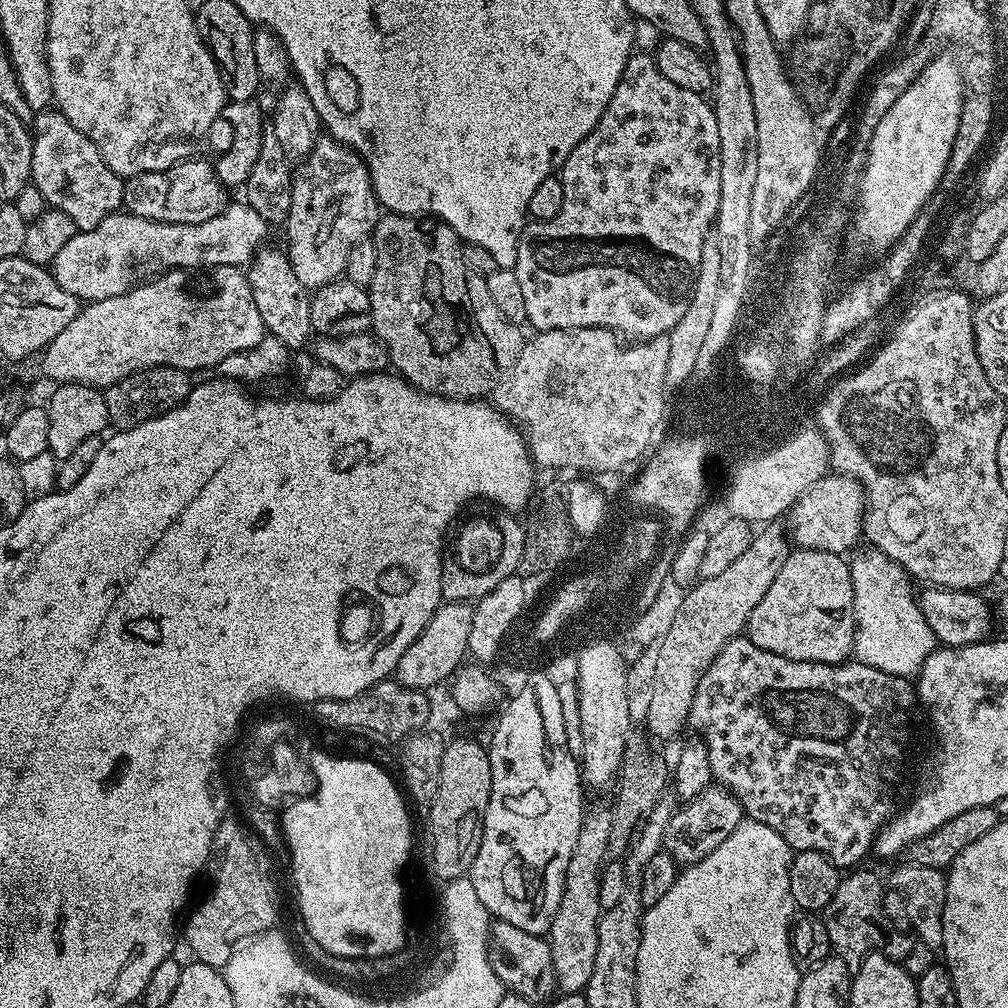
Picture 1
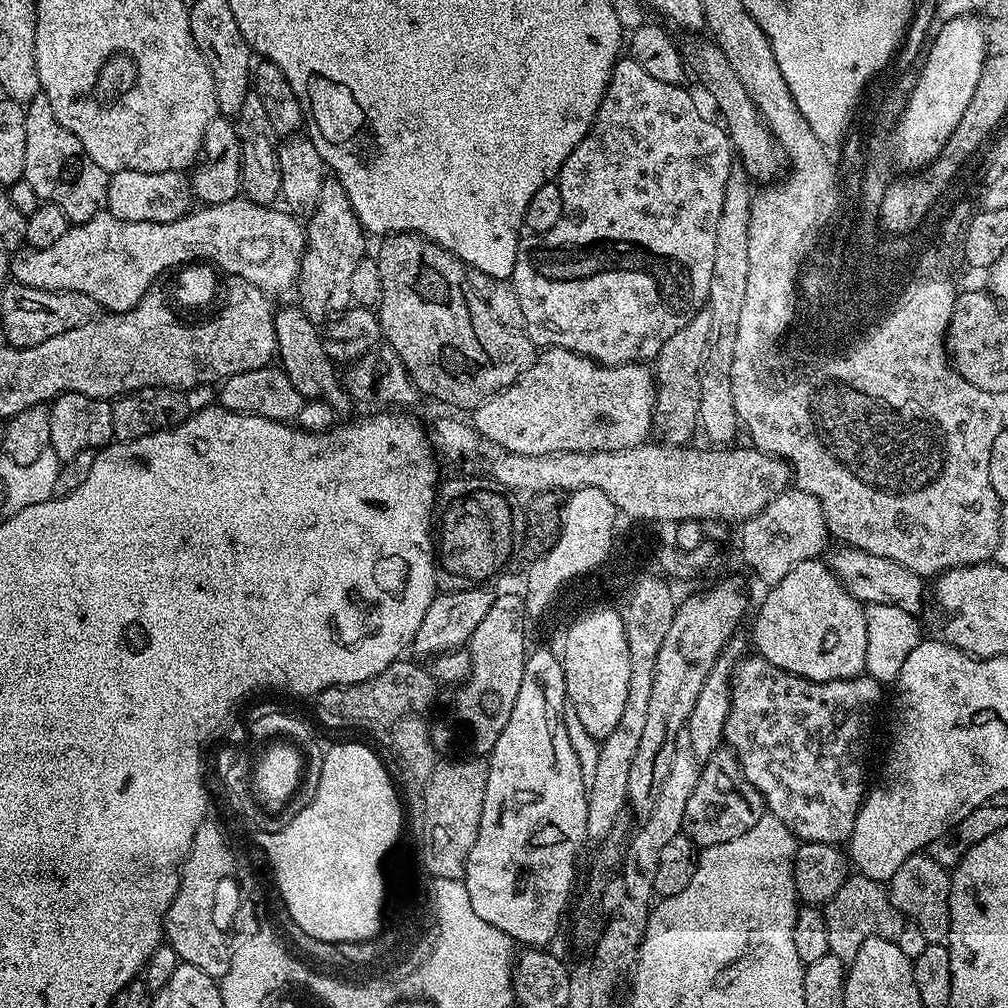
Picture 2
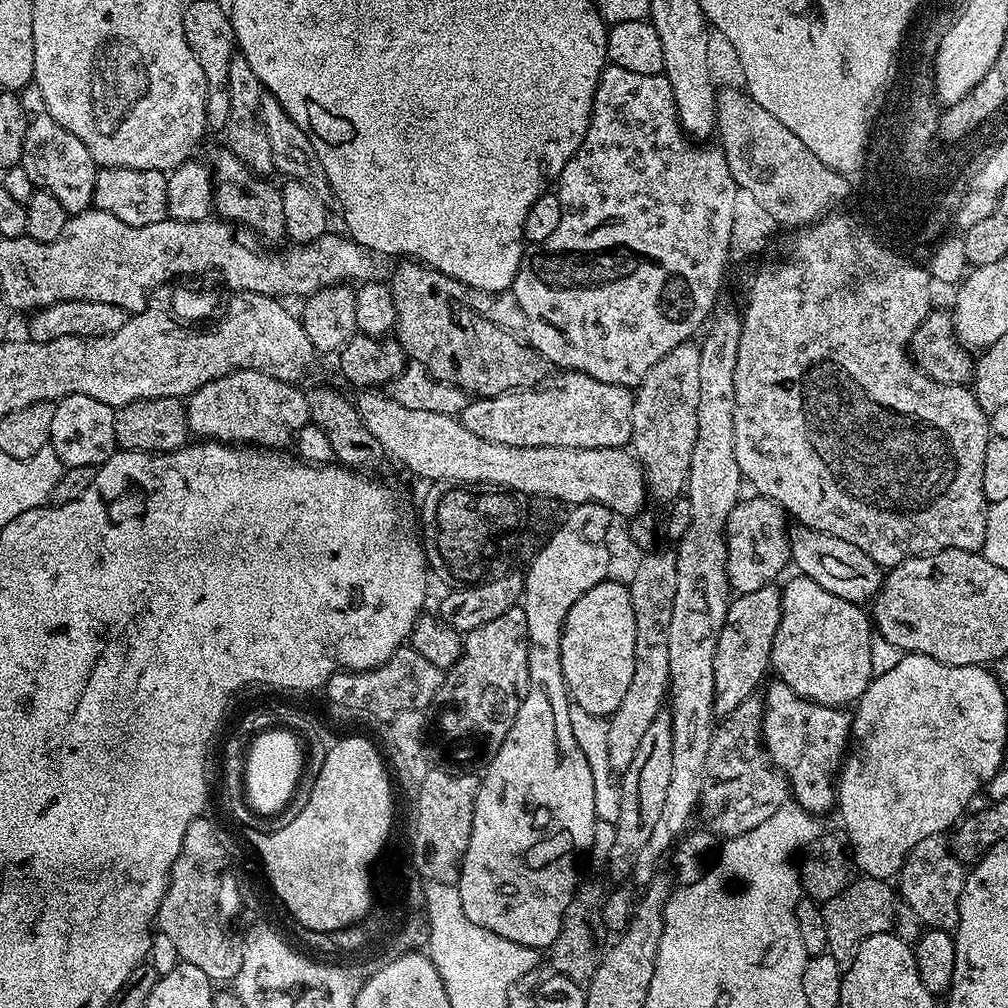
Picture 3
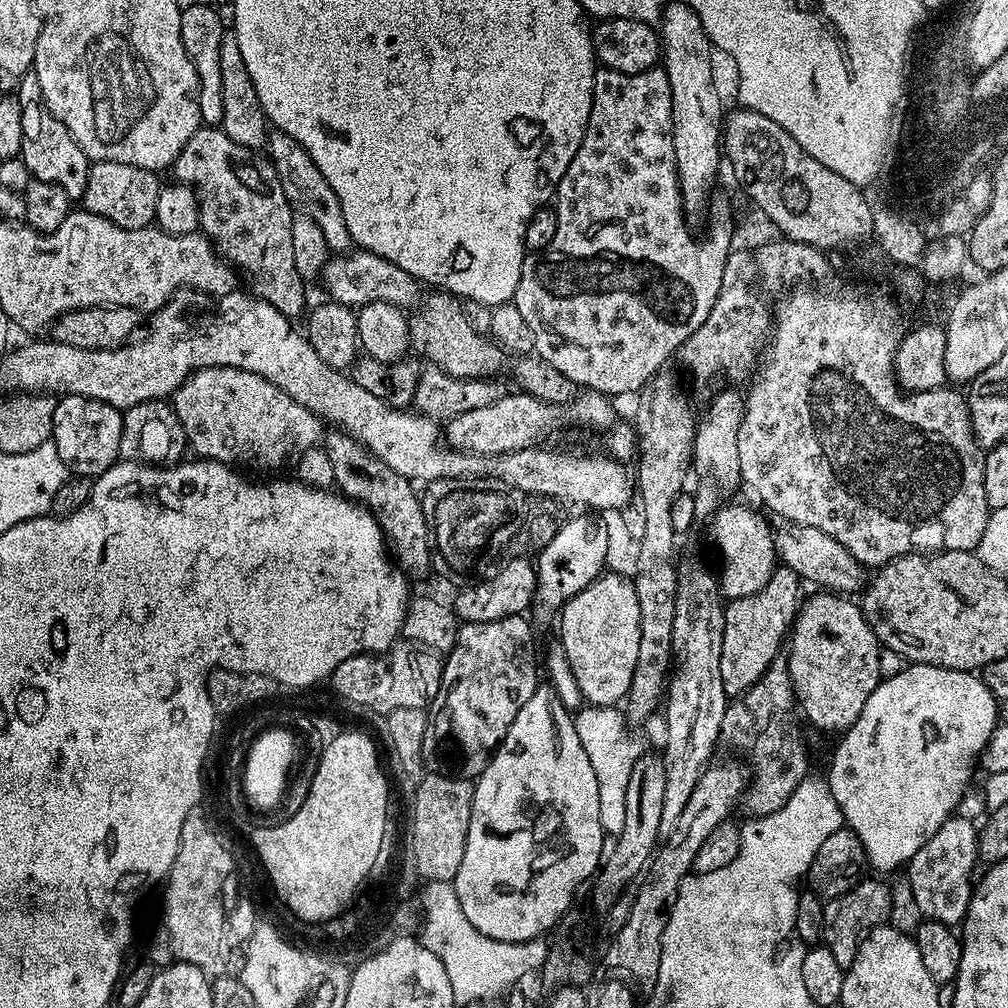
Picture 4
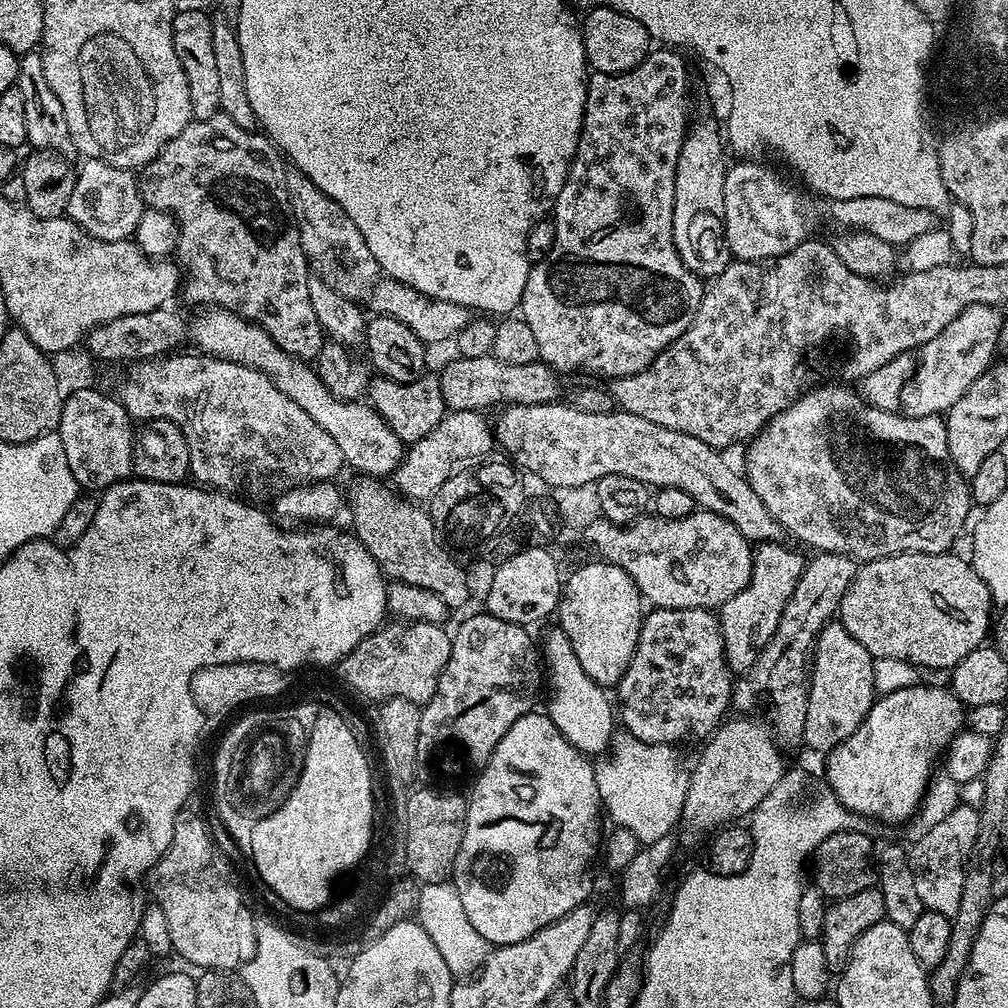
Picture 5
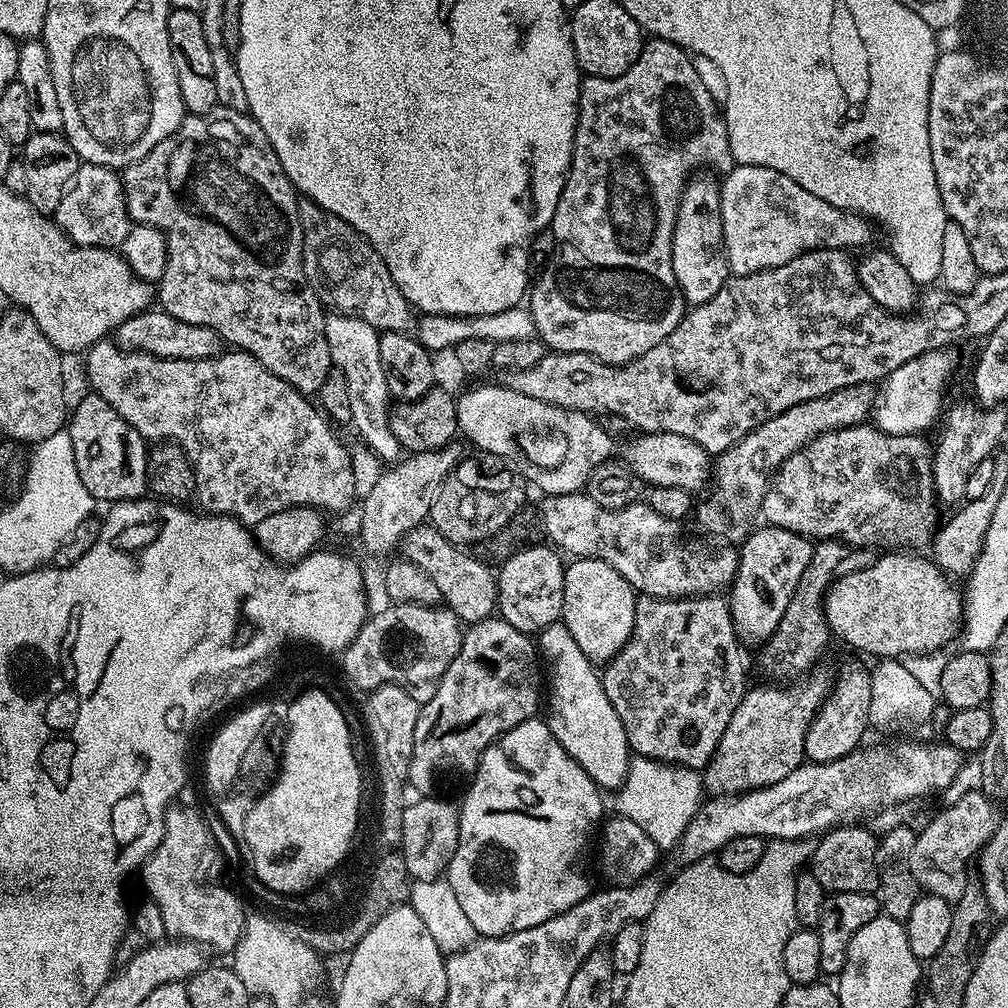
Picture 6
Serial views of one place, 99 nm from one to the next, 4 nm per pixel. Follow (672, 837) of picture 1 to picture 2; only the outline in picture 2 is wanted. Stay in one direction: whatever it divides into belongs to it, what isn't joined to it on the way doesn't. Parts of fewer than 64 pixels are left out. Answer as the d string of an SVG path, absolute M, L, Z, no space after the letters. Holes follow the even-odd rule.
M718 750L711 760L701 767L698 786L694 786L694 794L690 794L690 802L684 815L683 835L691 838L697 849L703 850L730 842L730 838L738 838L738 834L746 834L750 826L754 826L766 815L764 797L742 774L736 755L731 750Z

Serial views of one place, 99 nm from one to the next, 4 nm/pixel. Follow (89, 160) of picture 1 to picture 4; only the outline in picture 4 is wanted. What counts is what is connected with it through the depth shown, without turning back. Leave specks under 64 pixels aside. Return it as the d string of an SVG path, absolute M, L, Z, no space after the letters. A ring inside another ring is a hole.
M30 71L19 77L18 84L20 84L18 95L22 106L22 146L19 159L26 162L26 170L30 170L33 180L62 186L69 201L79 201L86 190L86 178L90 167L88 155L84 153L82 146L78 146L70 130L66 130L66 126L62 126L62 122L58 122L58 118L54 118L54 114L50 114L44 107L42 90L38 86L36 73Z

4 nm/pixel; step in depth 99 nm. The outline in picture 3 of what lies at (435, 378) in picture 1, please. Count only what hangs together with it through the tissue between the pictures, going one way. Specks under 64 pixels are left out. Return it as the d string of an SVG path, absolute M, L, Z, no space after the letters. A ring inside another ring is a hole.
M401 264L404 265L393 274L392 280L390 279L396 307L394 336L415 363L422 365L434 378L458 386L476 398L535 388L541 383L540 371L546 368L546 364L540 353L521 337L511 336L506 330L494 326L494 322L488 319L487 315L480 315L471 309L465 300L464 285L426 264Z

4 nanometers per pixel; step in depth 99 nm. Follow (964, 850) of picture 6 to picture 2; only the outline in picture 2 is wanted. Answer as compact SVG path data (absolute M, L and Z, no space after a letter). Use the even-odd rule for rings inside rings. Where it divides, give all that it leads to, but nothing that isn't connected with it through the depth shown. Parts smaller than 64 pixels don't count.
M917 854L906 858L906 862L898 866L892 879L887 881L886 887L892 904L904 915L905 921L918 926L918 930L926 934L930 944L943 944L947 941L950 930L951 885L952 878L949 869L934 862L932 856Z

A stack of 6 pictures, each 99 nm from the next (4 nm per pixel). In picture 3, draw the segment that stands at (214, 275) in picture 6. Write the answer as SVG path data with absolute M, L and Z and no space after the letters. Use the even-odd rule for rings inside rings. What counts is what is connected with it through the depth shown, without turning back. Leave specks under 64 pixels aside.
M221 150L210 160L210 167L214 181L214 212L219 219L236 226L245 224L246 227L253 228L272 240L285 239L280 188L272 185L271 179L257 176L233 152L227 150Z

